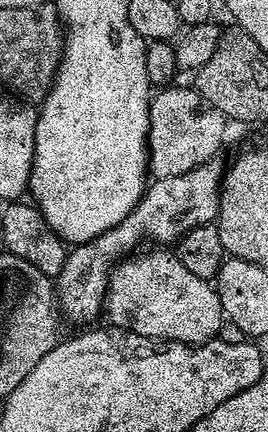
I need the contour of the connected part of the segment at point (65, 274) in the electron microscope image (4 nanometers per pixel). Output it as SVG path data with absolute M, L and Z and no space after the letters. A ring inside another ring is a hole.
M213 159L206 165L197 165L189 173L155 178L145 188L143 197L136 204L136 209L130 211L130 215L120 225L115 225L113 229L106 231L100 237L95 237L93 241L86 242L85 245L69 248L66 263L60 274L54 279L58 308L67 320L69 317L72 321L92 321L99 313L101 316L102 306L108 295L109 274L121 259L127 258L136 249L134 247L139 243L140 237L157 237L160 241L175 243L194 227L210 225L215 222L220 213L220 189L222 178L226 173L225 166L223 164L220 166L218 162L219 160Z

